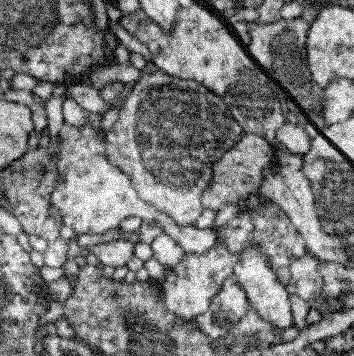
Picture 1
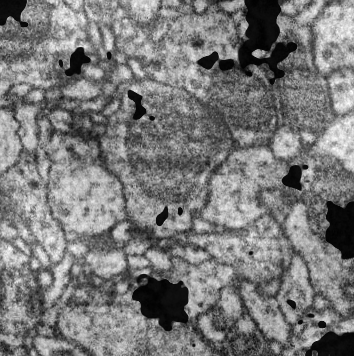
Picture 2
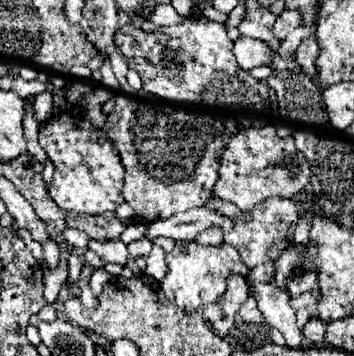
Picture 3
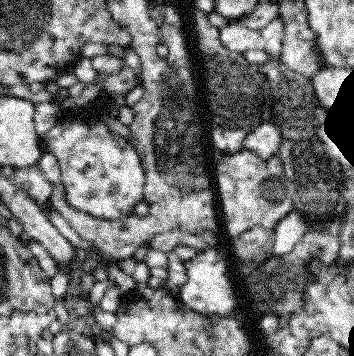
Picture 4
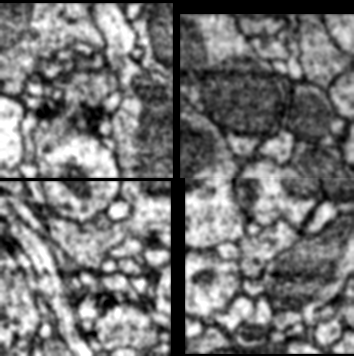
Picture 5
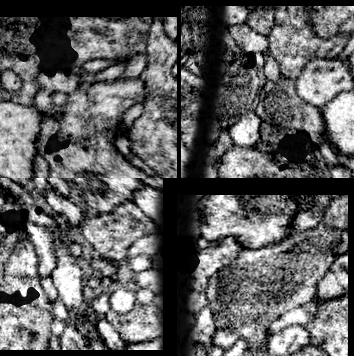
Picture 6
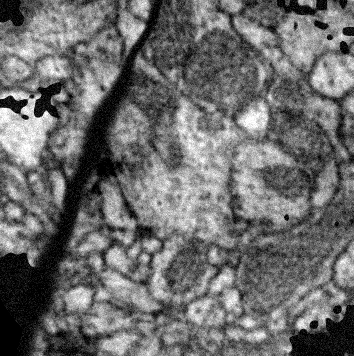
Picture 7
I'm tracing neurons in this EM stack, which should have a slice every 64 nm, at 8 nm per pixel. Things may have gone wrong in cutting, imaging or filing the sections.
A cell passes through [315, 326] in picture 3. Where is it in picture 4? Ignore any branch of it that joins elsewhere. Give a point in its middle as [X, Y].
[291, 349]

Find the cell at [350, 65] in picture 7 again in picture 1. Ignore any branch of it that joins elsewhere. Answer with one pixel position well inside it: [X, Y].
[342, 99]

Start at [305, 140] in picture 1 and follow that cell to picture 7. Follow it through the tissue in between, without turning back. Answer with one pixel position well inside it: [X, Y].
[255, 118]

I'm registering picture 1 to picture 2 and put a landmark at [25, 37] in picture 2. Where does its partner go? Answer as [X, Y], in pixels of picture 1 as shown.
[31, 30]

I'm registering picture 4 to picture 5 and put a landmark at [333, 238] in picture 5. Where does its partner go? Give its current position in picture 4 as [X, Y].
[308, 246]

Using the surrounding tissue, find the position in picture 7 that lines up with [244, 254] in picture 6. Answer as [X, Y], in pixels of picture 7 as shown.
[269, 236]

